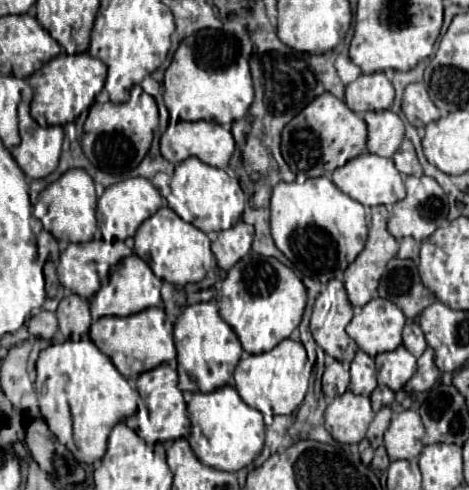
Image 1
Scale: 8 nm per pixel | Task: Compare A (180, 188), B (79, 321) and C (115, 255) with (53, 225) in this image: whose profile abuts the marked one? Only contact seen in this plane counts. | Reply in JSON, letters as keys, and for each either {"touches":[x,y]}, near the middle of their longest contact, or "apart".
{"A":"apart","B":"apart","C":{"touches":[77,242]}}

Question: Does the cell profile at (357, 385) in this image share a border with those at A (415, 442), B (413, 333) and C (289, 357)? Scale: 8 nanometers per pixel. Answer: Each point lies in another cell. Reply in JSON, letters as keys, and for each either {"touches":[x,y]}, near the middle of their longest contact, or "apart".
{"A":"apart","B":"apart","C":"apart"}

